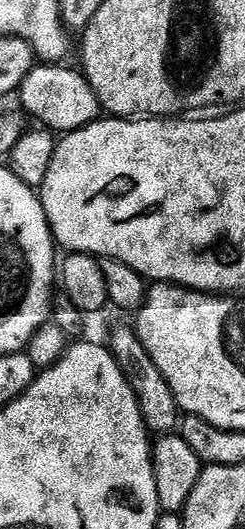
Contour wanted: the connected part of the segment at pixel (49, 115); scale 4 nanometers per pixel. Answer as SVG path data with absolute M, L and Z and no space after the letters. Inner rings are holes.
M39 64L29 72L17 91L17 99L48 131L60 135L80 130L100 117L101 107L91 85L78 69L70 70L67 64Z

